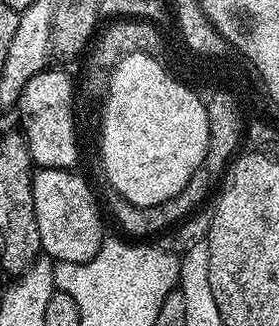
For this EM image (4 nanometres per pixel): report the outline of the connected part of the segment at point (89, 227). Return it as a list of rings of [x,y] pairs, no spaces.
[[[41,168],[35,169],[33,171],[32,177],[30,179],[30,183],[32,184],[32,200],[34,201],[34,207],[36,208],[36,228],[40,228],[40,240],[42,241],[42,250],[45,251],[47,255],[55,263],[59,262],[74,262],[70,264],[81,264],[83,262],[90,262],[98,255],[99,250],[102,248],[102,243],[104,241],[104,235],[102,235],[102,214],[104,218],[104,210],[98,207],[98,198],[94,195],[94,190],[89,186],[88,183],[85,182],[84,179],[81,178],[80,175],[74,174],[73,169],[68,170],[57,170],[56,168],[48,168],[47,170],[43,170]]]

